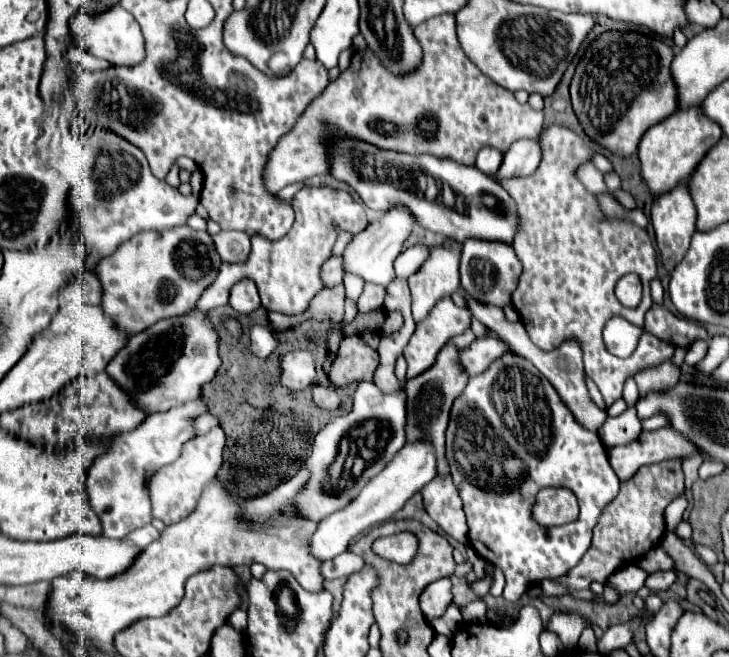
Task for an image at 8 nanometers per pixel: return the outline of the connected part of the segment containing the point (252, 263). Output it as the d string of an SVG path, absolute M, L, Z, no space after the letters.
M304 186L294 196L292 206L296 212L296 222L292 230L276 242L268 242L264 238L252 238L250 240L252 250L246 262L234 262L234 264L222 262L218 278L202 294L202 300L198 304L200 310L212 310L212 308L228 304L230 288L242 278L256 282L262 306L268 310L282 312L282 314L300 314L308 308L310 300L324 288L320 270L322 270L322 264L332 254L332 246L336 242L338 230L360 232L368 226L368 218L362 204L358 204L350 192L334 190L326 186L320 186L320 188Z

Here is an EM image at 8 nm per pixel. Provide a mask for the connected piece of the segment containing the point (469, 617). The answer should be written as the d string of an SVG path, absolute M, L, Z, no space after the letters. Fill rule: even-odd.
M474 600L474 602L466 604L466 606L462 606L460 612L462 612L464 622L468 622L468 624L470 622L486 622L488 620L486 618L486 606L484 606L482 600Z

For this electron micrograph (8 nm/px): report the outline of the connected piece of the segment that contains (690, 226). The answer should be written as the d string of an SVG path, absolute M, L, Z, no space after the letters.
M680 182L668 194L660 194L654 198L654 202L652 202L652 226L656 232L656 244L660 250L662 264L668 272L672 272L676 268L676 264L680 262L680 258L684 258L684 254L688 252L690 238L696 232L696 206L692 202L688 182Z

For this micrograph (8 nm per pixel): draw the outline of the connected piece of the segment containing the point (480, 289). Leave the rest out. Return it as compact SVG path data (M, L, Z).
M464 242L460 276L462 276L462 290L468 296L472 296L482 304L504 308L512 304L512 292L516 290L520 276L520 262L512 246L504 246L498 242Z

